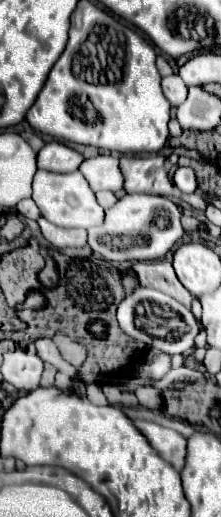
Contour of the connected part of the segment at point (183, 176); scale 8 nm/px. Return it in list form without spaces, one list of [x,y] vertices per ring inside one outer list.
[[[179,166],[179,168],[175,170],[173,180],[175,180],[175,186],[177,186],[181,192],[185,192],[185,194],[193,194],[193,192],[197,190],[197,180],[195,180],[193,168],[183,168],[183,166]]]

